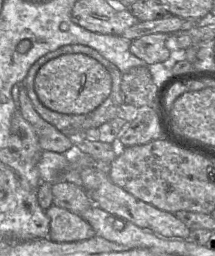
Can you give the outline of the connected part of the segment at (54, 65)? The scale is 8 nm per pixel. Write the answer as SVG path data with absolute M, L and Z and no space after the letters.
M64 54L43 64L38 70L34 89L40 101L62 114L86 114L100 106L110 95L112 78L97 60L84 54Z

